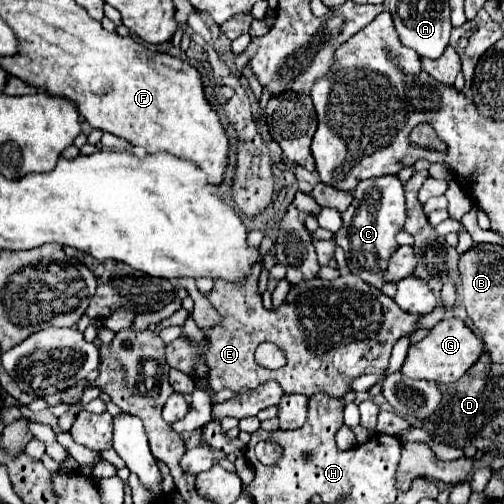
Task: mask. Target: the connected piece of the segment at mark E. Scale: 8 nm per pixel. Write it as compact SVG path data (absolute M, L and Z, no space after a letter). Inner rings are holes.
M255 264L243 286L227 284L223 280L215 282L207 298L213 304L213 308L221 314L223 318L221 324L211 330L205 330L209 338L207 346L197 348L185 338L177 338L171 344L167 344L167 364L171 368L191 374L195 366L195 358L199 356L199 352L203 352L209 364L209 386L215 392L223 388L241 392L243 388L249 390L249 388L257 388L267 380L277 380L287 394L313 396L323 392L329 396L343 396L349 392L347 388L349 380L365 374L367 368L371 368L377 360L379 360L379 372L375 374L383 378L395 342L403 336L413 334L419 328L421 316L405 314L393 302L393 298L385 296L381 290L369 286L367 282L361 282L361 278L353 274L339 276L337 280L331 282L321 278L301 282L291 288L287 302L285 306L281 306L281 310L277 312L275 308L265 310L258 288L261 271L262 265ZM331 292L339 292L337 294L339 312L335 310L335 300L333 300L335 294ZM261 342L277 344L287 356L287 366L283 366L281 370L265 370L257 366L253 360L253 352Z

